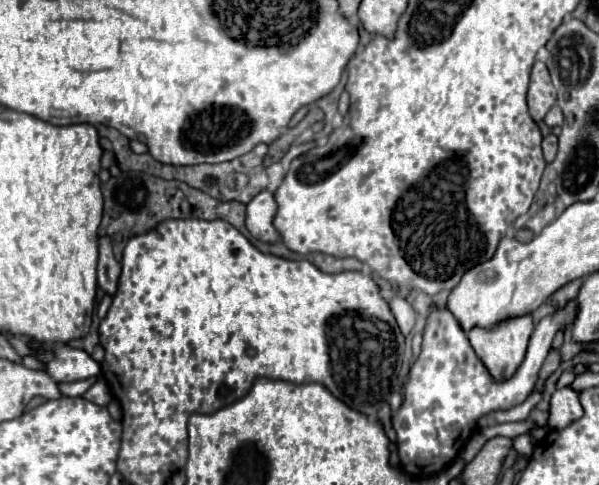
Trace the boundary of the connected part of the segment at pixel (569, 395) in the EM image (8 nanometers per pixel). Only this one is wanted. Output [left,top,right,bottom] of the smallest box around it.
[549,386,583,428]

